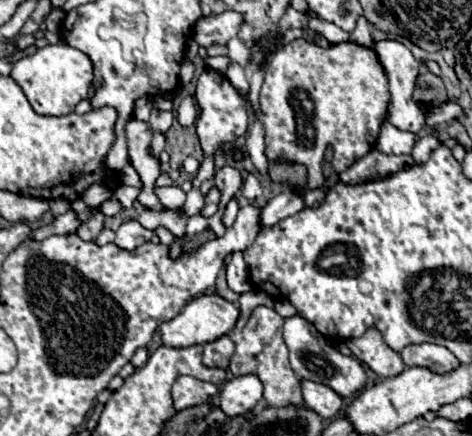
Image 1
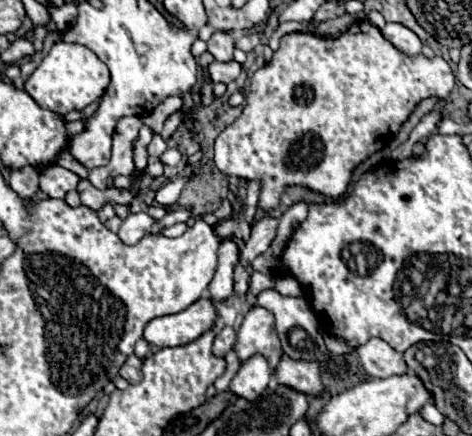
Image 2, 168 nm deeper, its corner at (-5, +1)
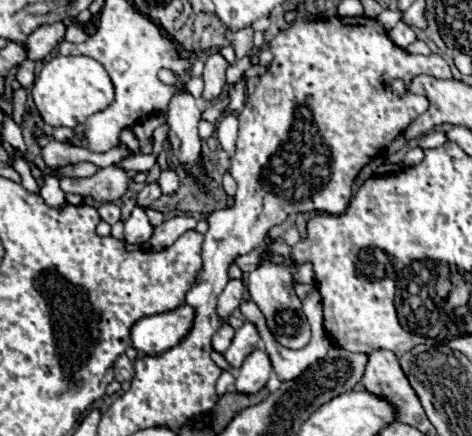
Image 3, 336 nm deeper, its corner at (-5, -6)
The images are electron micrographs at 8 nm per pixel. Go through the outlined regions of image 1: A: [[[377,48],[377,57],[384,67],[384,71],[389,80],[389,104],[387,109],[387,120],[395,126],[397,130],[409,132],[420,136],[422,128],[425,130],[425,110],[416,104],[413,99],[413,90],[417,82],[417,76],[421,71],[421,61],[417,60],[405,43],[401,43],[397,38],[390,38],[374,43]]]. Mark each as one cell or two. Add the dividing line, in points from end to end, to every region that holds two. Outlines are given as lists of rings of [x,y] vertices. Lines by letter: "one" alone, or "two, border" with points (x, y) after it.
A: one

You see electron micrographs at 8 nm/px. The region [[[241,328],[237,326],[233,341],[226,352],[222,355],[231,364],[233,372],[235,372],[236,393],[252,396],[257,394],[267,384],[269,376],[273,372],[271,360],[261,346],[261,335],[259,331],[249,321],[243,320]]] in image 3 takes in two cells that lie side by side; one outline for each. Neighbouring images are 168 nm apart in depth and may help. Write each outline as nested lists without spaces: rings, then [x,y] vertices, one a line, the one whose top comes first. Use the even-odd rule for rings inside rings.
[[[243,320],[241,328],[237,326],[233,341],[226,352],[222,355],[231,364],[233,372],[238,371],[243,365],[243,361],[251,352],[262,348],[261,335],[259,331],[249,321]]]
[[[263,348],[254,350],[243,361],[243,365],[235,372],[236,393],[252,396],[267,384],[273,368],[271,360]]]

